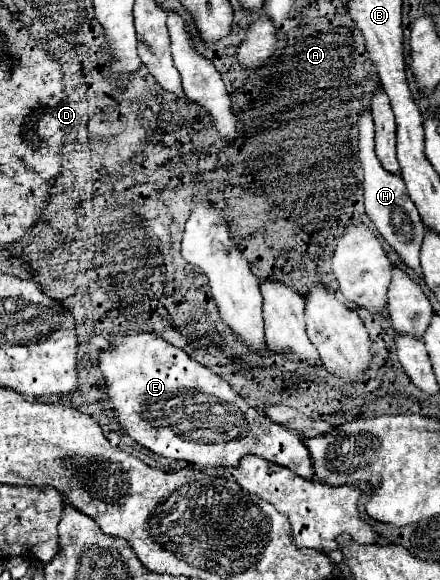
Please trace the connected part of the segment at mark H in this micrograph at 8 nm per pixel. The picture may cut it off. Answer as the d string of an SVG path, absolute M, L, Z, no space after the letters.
M362 109L358 113L356 129L358 129L358 161L364 171L362 185L364 185L366 213L372 219L372 223L376 225L378 233L398 251L398 255L404 259L404 263L422 275L420 265L418 265L418 253L420 253L420 245L422 245L424 225L422 225L416 205L412 203L412 199L406 193L406 185L404 185L402 177L398 173L386 171L374 153L374 121L372 121L370 109Z

